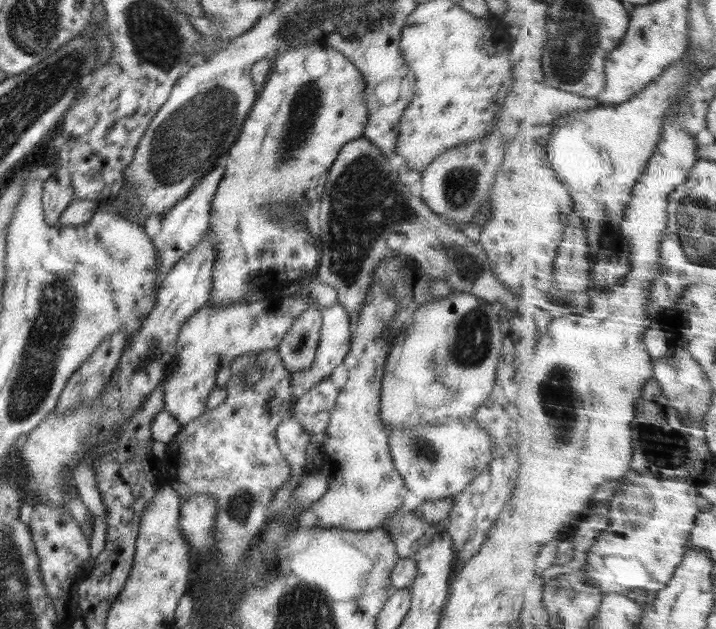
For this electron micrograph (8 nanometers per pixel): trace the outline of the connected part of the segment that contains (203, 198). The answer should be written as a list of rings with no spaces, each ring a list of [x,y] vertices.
[[[214,168],[207,173],[199,183],[189,192],[189,195],[180,200],[175,206],[170,208],[165,215],[161,217],[161,230],[152,238],[152,243],[156,247],[156,257],[158,257],[158,286],[162,284],[164,277],[186,252],[198,246],[198,241],[204,235],[204,232],[210,227],[210,210],[212,210],[212,199],[216,190],[220,187],[221,179],[225,168]]]

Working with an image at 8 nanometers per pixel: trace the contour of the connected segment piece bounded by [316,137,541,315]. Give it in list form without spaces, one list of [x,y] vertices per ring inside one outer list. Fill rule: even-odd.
[[[363,137],[347,142],[339,150],[322,186],[318,220],[320,220],[318,246],[321,250],[321,260],[316,278],[336,289],[337,301],[344,305],[348,315],[353,310],[360,312],[362,309],[362,305],[369,296],[372,275],[378,268],[378,263],[394,255],[406,255],[418,262],[420,268],[434,278],[444,279],[444,282],[453,290],[472,293],[497,308],[508,308],[519,314],[526,314],[532,310],[536,312],[534,305],[541,300],[534,292],[519,292],[504,287],[494,275],[484,249],[472,242],[450,221],[432,212],[420,197],[400,181],[397,176],[397,167],[391,159],[383,156],[379,148]]]

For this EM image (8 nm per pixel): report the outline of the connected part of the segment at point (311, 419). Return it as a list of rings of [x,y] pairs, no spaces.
[[[330,376],[310,387],[292,406],[293,417],[308,433],[324,433],[334,410],[339,390]]]

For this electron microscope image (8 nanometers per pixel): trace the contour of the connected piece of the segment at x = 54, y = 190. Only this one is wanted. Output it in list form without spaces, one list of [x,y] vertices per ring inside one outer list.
[[[53,174],[46,180],[41,201],[45,220],[50,226],[60,227],[60,216],[70,204],[72,196],[72,188],[62,187]]]

